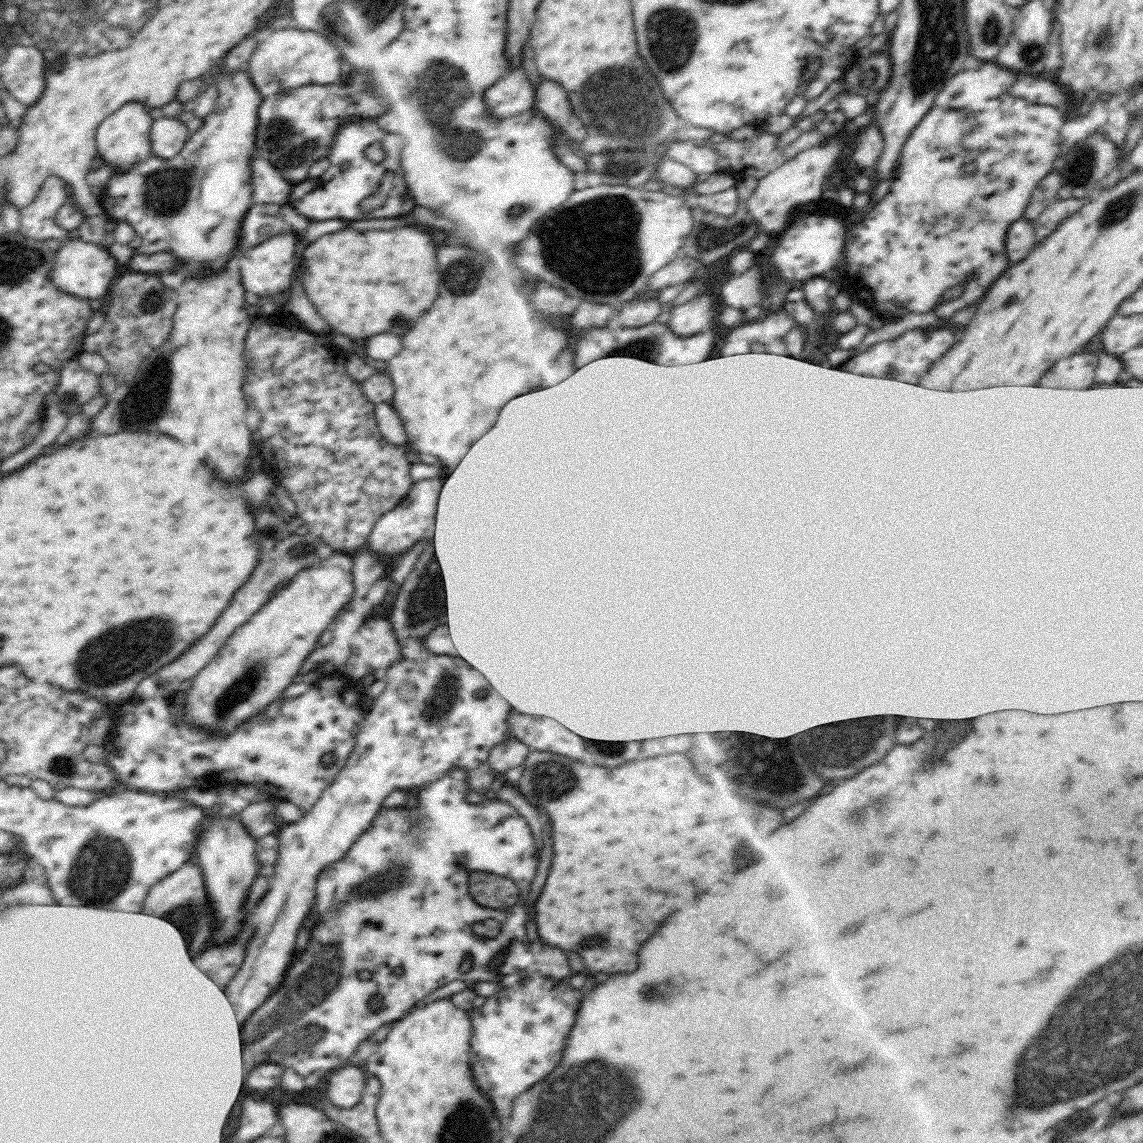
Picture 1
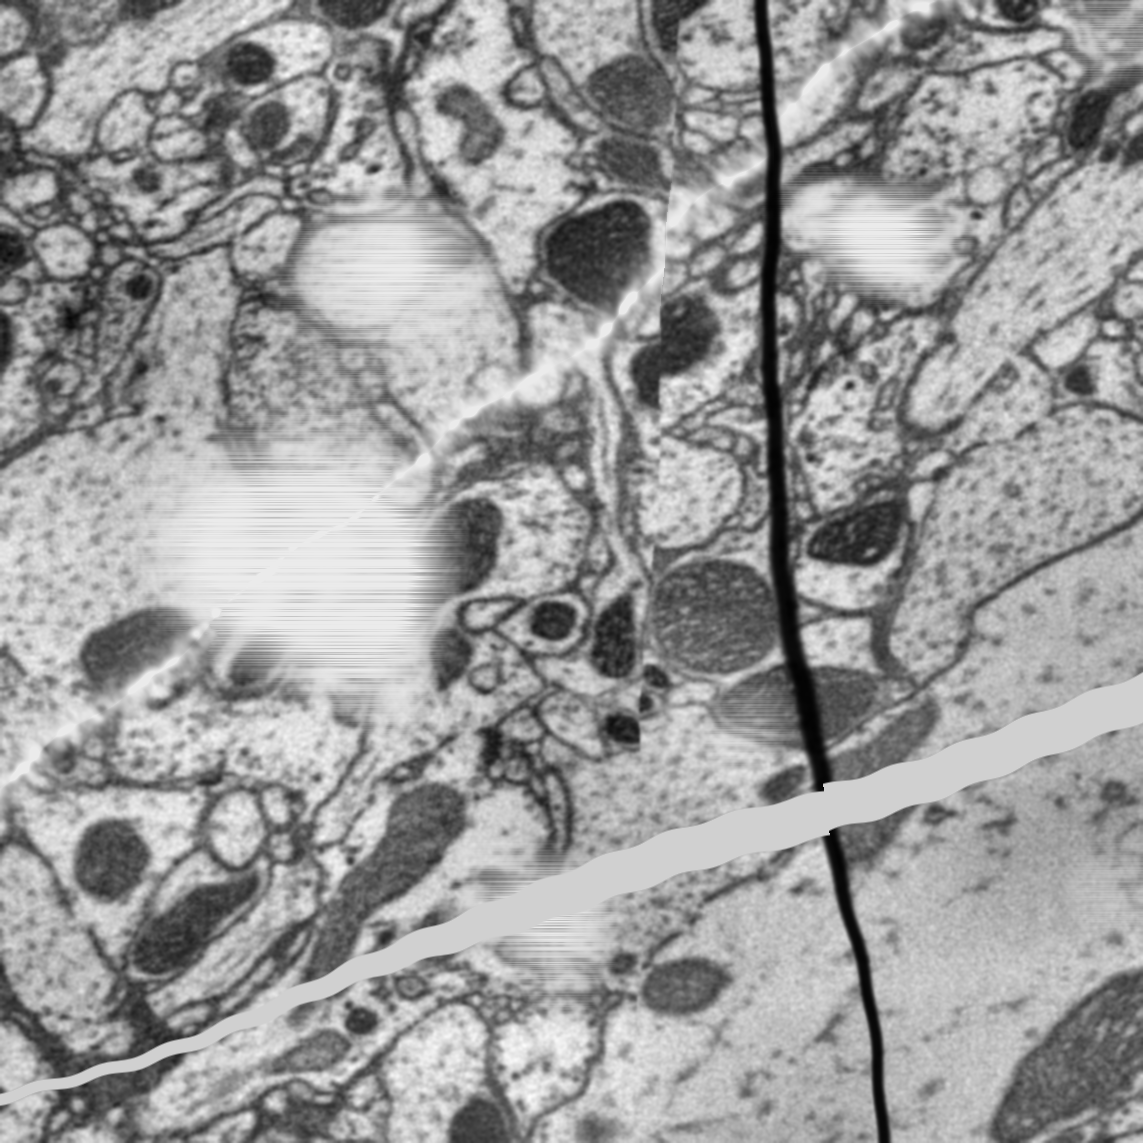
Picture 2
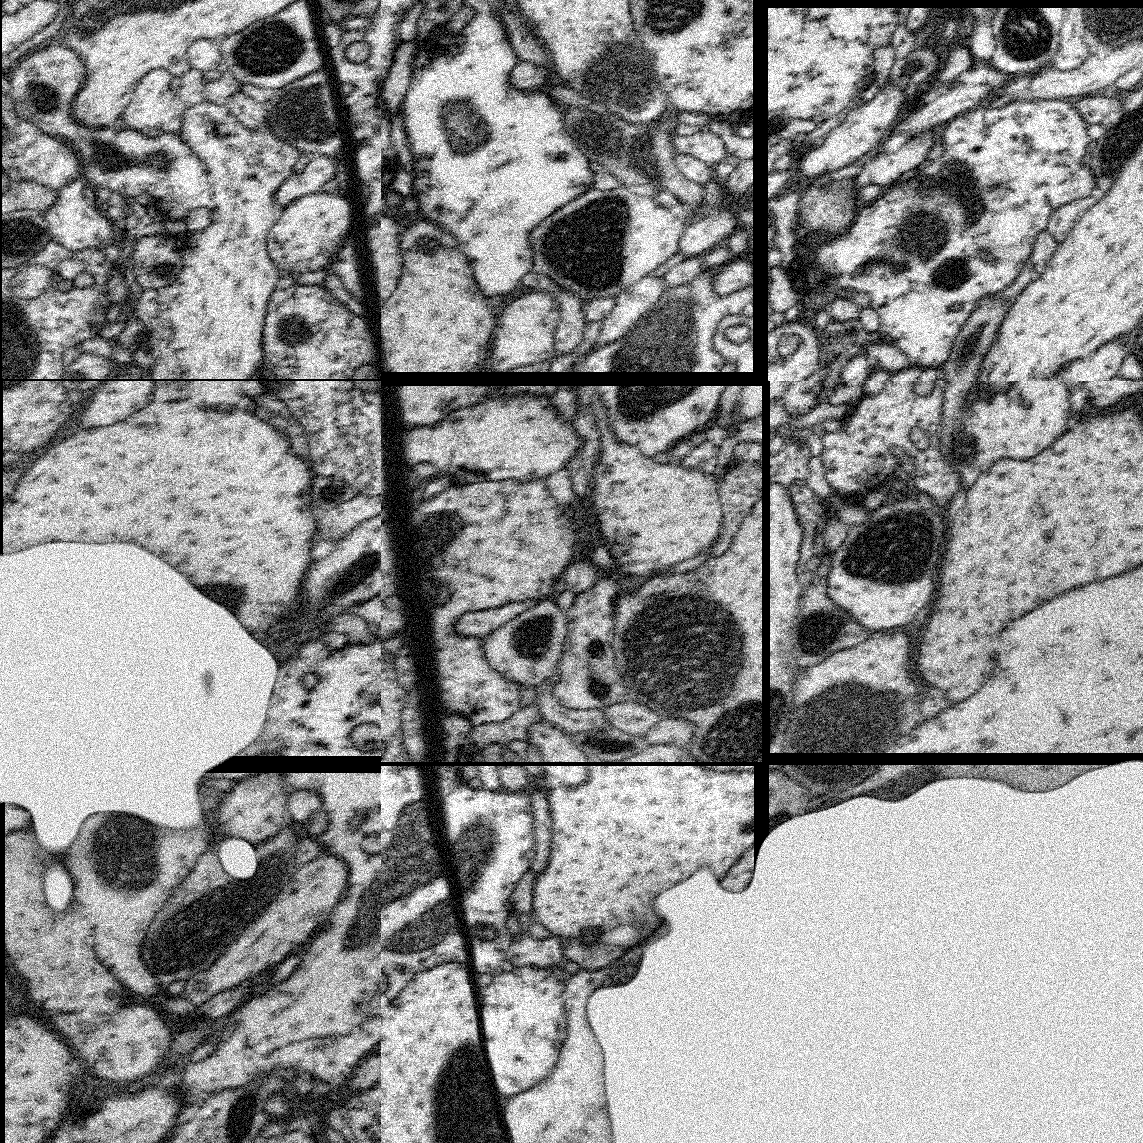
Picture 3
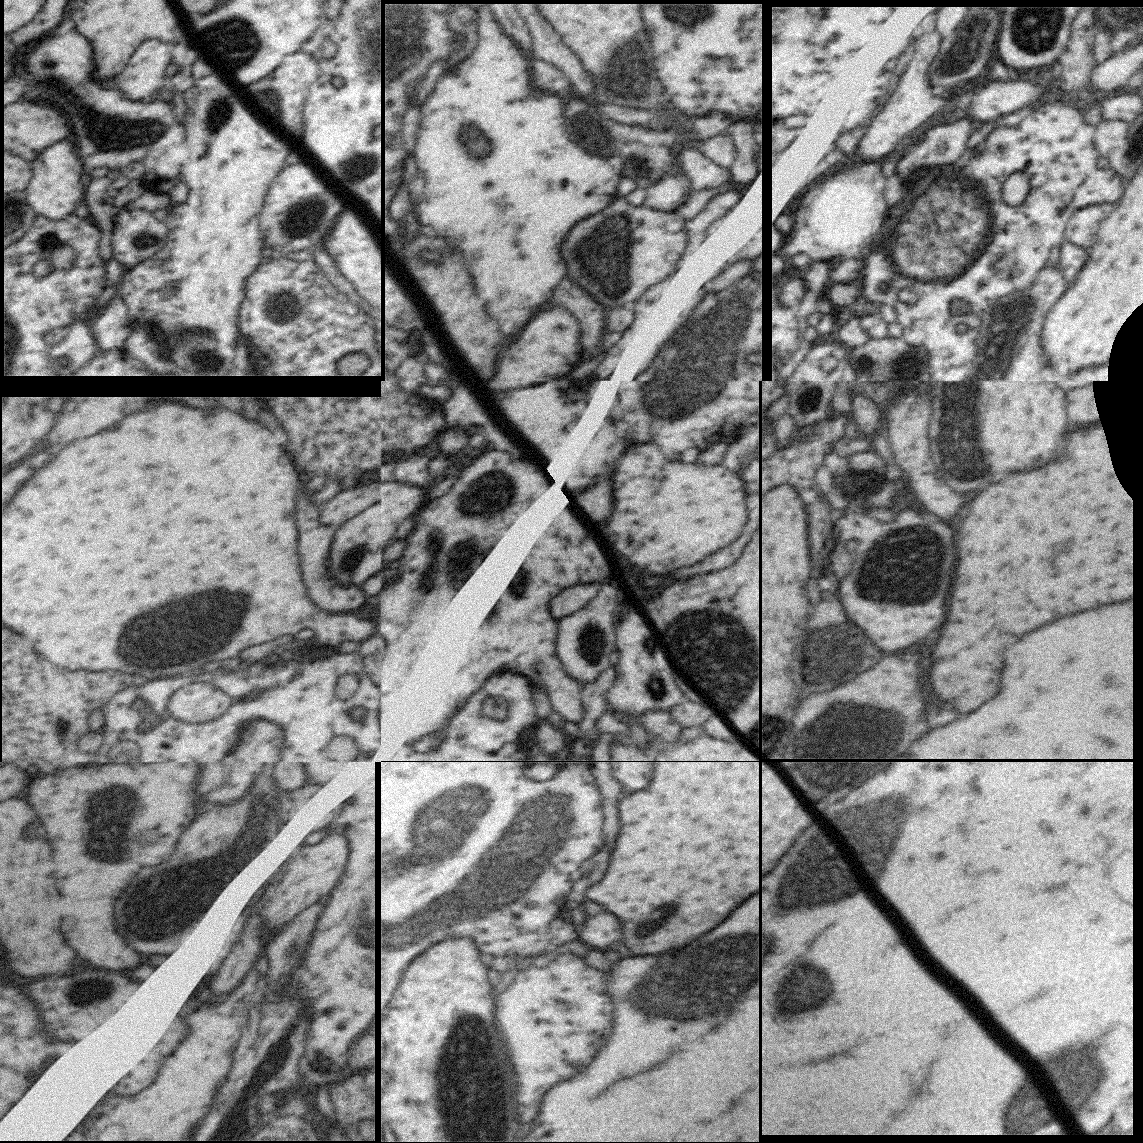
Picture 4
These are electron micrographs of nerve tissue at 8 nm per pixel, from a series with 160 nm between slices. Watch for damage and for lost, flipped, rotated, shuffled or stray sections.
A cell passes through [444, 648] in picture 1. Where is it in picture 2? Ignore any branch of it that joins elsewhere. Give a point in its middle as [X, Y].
[485, 614]

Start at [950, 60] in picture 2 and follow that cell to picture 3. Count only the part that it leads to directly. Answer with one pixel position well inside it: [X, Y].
[1097, 73]

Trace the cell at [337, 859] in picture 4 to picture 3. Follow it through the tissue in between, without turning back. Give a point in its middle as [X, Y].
[305, 906]

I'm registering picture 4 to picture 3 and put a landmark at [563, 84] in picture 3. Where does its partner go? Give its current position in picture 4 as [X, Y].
[568, 94]

